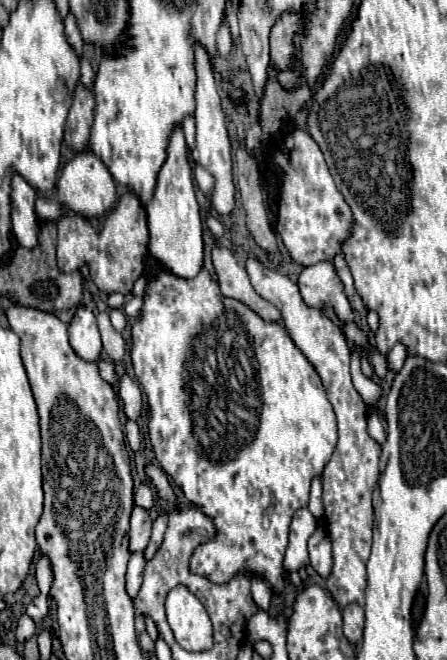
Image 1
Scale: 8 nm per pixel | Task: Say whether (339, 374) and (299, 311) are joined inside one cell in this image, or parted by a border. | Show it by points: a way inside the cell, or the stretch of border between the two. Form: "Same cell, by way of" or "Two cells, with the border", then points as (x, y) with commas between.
Same cell, by way of (340, 372), (321, 355)

